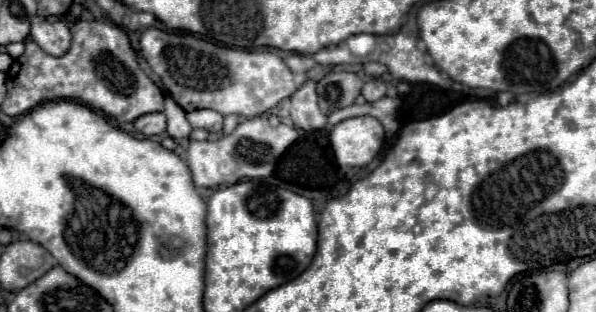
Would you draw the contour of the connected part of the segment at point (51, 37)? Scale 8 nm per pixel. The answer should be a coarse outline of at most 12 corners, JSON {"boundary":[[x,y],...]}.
{"boundary":[[32,19],[30,39],[48,55],[62,57],[70,49],[66,23]]}

